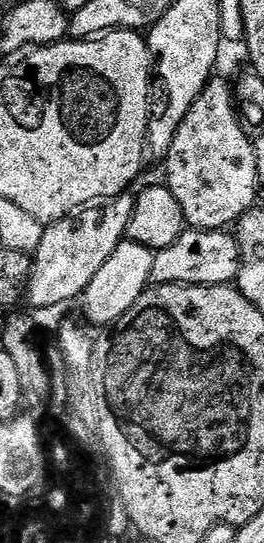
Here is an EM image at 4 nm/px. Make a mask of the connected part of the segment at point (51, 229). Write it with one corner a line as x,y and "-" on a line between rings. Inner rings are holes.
134,192
121,193
118,197
110,198
102,208
84,207
70,217
50,222
44,228
41,243
33,254
31,277
27,281
25,294
26,300
31,300
33,308
51,309
74,297
75,300
82,298
89,283
93,283
93,275
97,275
97,271
105,267
120,241
126,238
135,199

